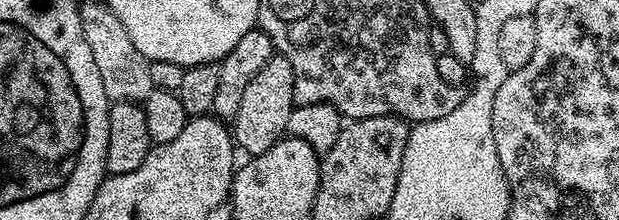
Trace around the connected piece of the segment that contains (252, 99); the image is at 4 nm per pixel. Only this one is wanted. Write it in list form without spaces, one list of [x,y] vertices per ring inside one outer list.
[[[278,53],[272,55],[265,65],[261,65],[261,73],[249,81],[245,94],[241,97],[241,109],[237,109],[233,120],[233,138],[240,152],[250,157],[265,153],[277,140],[284,138],[289,125],[289,113],[296,106],[293,101],[293,65]]]

